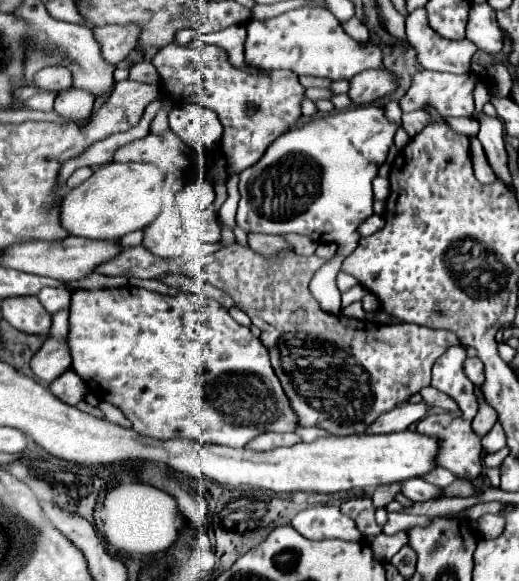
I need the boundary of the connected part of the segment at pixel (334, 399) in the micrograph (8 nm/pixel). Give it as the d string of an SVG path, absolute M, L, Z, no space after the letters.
M238 244L224 246L214 254L218 256L204 264L206 282L230 294L232 300L250 316L252 324L262 330L260 340L270 352L272 368L280 378L298 426L316 426L334 436L364 434L378 416L390 412L396 404L408 400L410 394L428 386L430 368L436 358L440 358L448 348L458 346L458 338L448 330L430 330L416 324L378 324L326 314L308 290L316 270L328 262L324 258L282 254L278 262L266 262L264 258L258 258L254 250Z

